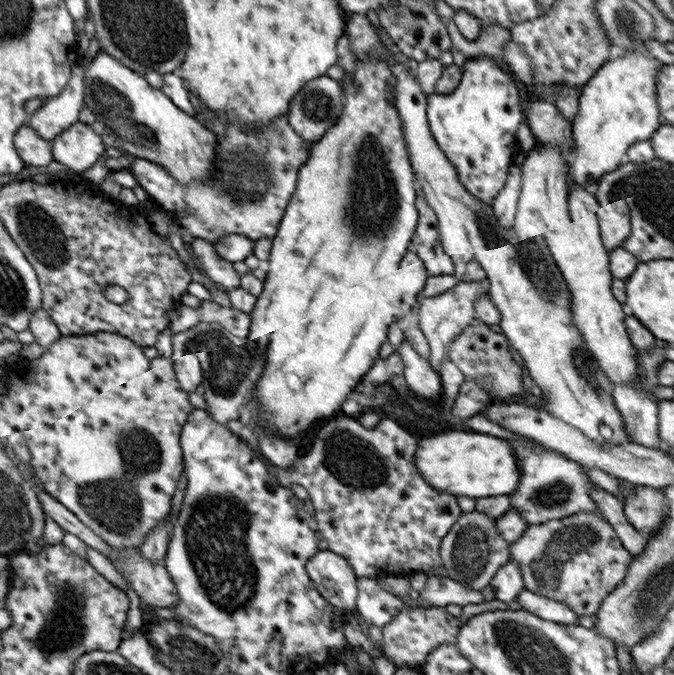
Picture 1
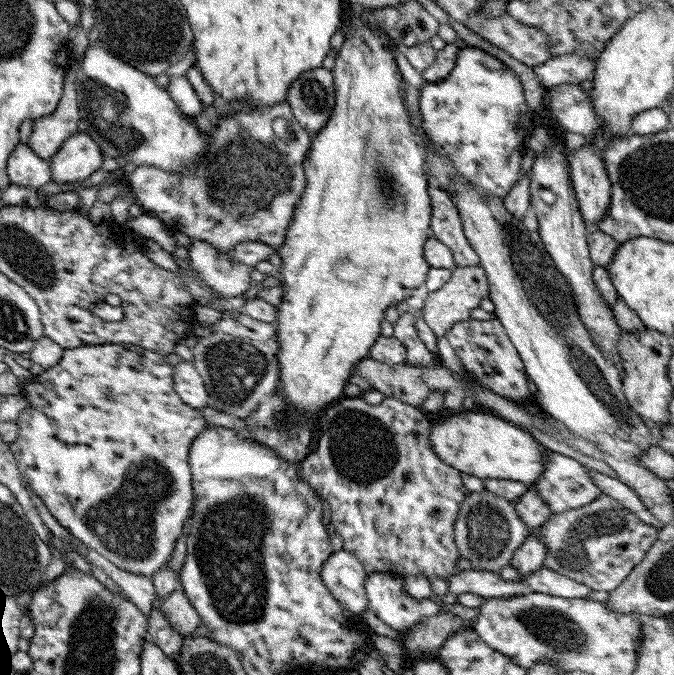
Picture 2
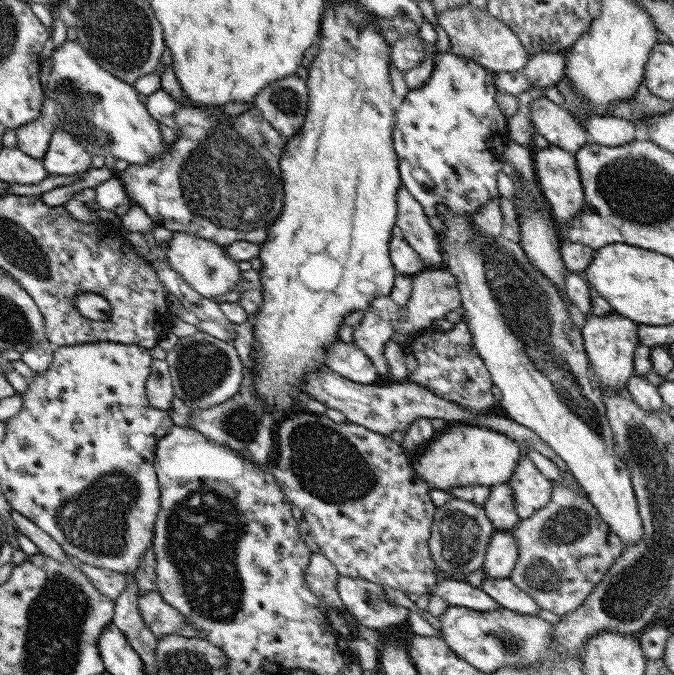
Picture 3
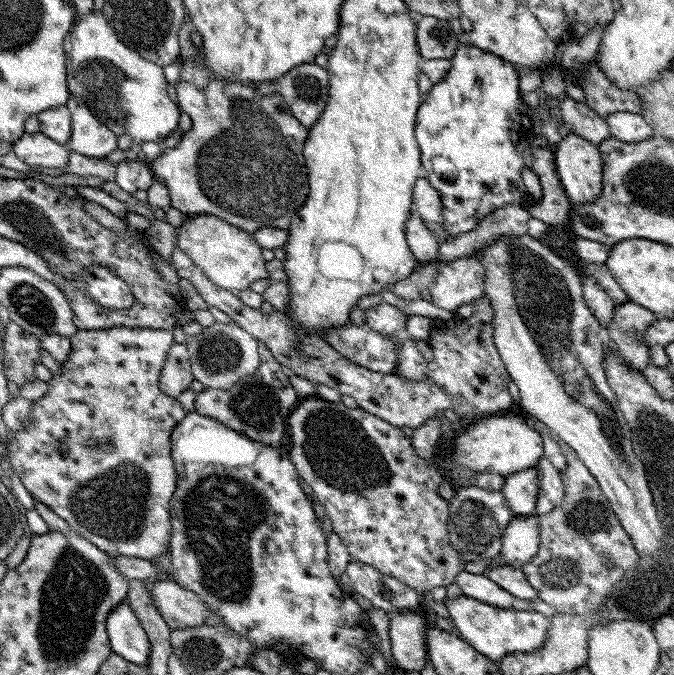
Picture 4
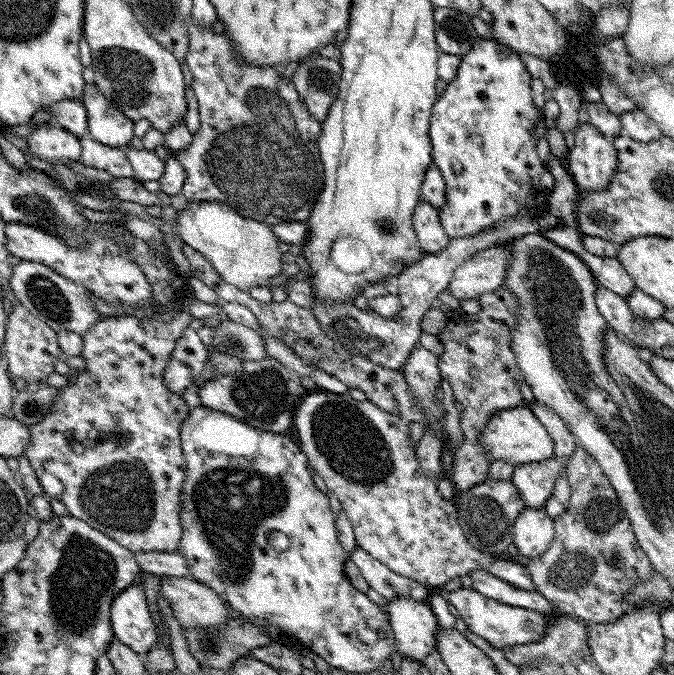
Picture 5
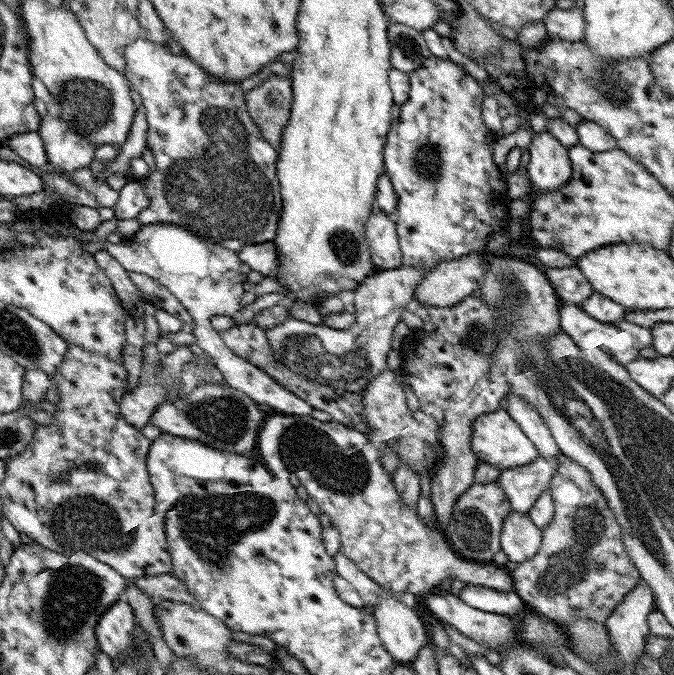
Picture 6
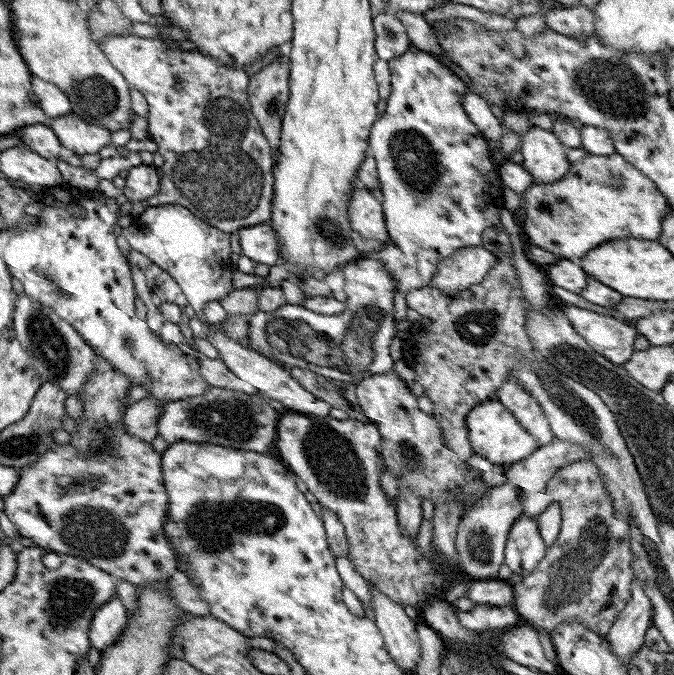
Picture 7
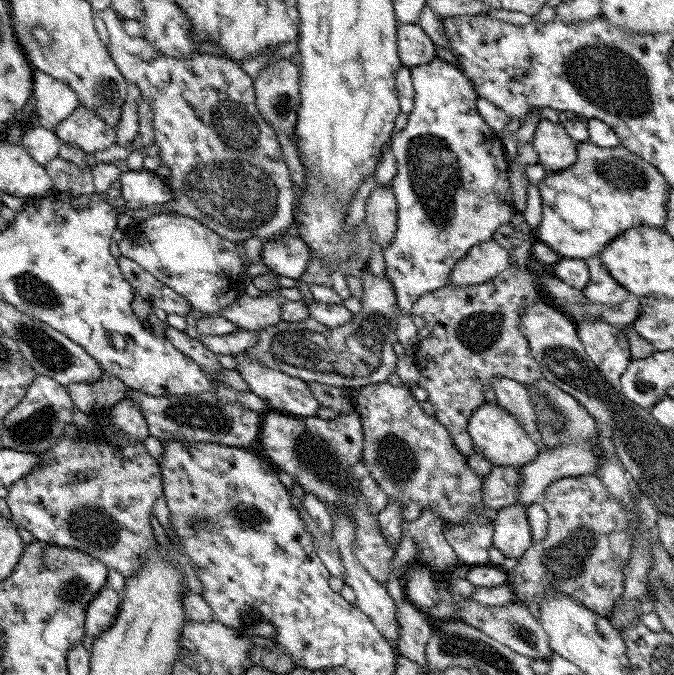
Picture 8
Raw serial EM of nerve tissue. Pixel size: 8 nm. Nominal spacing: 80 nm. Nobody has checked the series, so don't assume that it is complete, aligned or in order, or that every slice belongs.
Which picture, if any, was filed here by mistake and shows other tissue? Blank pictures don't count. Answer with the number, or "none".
none

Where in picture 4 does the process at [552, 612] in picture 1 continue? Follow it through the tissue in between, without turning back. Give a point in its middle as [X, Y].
[511, 580]

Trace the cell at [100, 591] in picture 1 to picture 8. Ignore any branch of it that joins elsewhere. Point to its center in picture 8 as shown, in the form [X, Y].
[36, 616]

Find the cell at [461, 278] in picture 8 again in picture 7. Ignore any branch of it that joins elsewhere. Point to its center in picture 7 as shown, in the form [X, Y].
[465, 269]

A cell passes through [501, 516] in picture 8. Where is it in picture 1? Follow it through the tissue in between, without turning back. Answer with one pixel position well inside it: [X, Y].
[508, 584]

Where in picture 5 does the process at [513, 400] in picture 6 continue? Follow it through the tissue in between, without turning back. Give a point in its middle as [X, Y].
[565, 444]

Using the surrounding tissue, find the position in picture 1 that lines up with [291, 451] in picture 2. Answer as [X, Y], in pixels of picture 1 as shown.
[276, 449]

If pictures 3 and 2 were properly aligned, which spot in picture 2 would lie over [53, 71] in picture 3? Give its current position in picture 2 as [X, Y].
[75, 63]

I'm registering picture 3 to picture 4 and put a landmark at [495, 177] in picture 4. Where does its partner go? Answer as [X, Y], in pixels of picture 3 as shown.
[473, 185]

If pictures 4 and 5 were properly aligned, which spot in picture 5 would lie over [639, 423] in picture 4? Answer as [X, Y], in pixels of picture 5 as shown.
[649, 421]

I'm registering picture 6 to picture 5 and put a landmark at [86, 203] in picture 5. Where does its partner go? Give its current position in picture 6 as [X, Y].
[45, 233]

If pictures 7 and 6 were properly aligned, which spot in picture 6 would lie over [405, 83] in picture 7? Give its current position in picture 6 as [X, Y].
[423, 93]

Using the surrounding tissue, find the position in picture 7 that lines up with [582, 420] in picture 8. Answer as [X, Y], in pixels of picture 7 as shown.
[589, 408]

